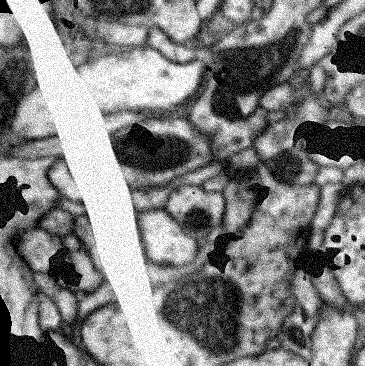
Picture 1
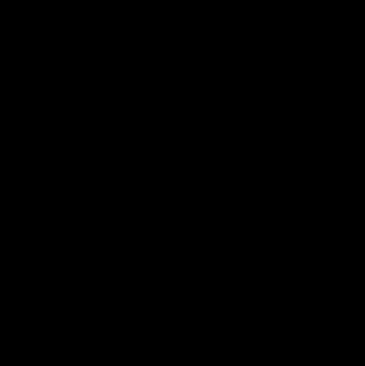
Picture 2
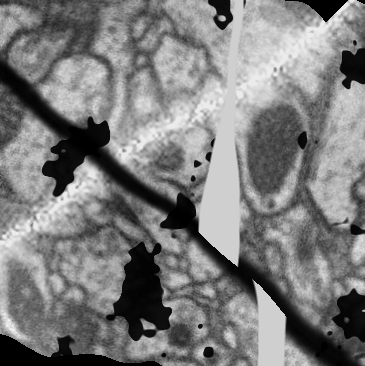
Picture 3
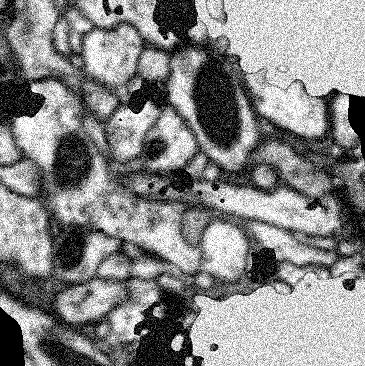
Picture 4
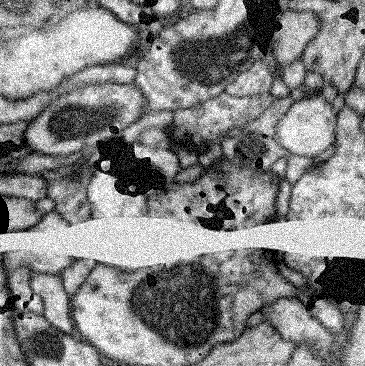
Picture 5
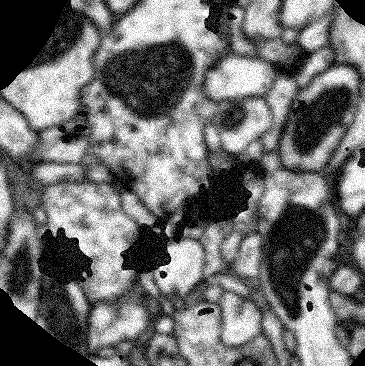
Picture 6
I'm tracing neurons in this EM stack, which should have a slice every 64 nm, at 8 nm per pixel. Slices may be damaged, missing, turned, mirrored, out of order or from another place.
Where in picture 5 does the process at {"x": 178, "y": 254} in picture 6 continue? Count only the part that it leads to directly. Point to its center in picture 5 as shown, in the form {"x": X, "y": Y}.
{"x": 310, "y": 129}

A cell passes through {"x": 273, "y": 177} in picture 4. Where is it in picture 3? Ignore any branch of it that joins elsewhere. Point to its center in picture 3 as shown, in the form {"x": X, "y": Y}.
{"x": 271, "y": 257}

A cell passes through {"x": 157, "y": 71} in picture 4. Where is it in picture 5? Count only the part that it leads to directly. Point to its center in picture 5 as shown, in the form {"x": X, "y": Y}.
{"x": 34, "y": 187}

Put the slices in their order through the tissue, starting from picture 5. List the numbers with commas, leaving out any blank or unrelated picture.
5, 6, 1, 3, 4

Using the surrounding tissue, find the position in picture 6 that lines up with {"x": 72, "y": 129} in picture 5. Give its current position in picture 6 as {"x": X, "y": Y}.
{"x": 329, "y": 95}

